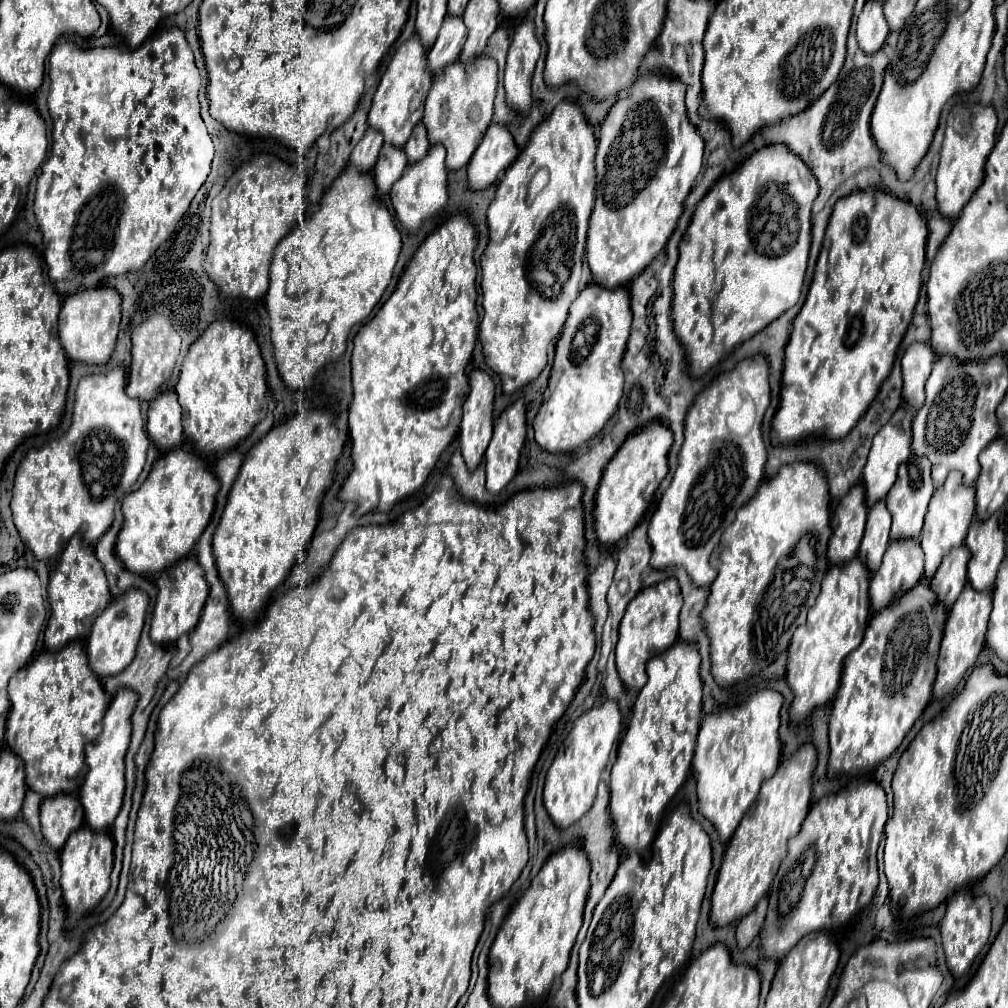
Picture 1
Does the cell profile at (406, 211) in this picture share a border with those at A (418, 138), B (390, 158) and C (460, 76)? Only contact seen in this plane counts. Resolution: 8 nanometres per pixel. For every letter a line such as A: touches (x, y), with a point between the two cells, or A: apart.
A: touches (421, 158)
B: touches (397, 179)
C: touches (445, 153)

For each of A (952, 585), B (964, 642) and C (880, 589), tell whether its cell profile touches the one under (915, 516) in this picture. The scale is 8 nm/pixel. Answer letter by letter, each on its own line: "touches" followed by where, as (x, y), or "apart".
A: apart
B: apart
C: touches (904, 538)

